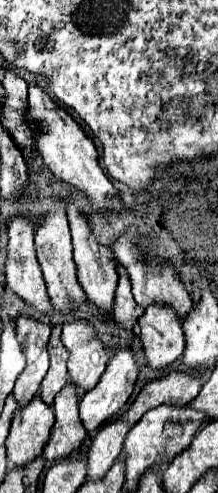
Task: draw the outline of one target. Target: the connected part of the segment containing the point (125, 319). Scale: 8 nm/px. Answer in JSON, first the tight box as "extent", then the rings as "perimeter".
{"extent":[113,265,145,329],"perimeter":[[[117,265],[117,275],[119,275],[119,283],[117,283],[117,291],[115,291],[115,303],[113,303],[113,317],[117,323],[121,323],[125,329],[133,329],[133,325],[137,323],[137,319],[143,315],[145,309],[141,309],[133,295],[131,295],[131,285],[129,285],[129,275],[125,273],[125,269],[121,269],[121,265]]]}

